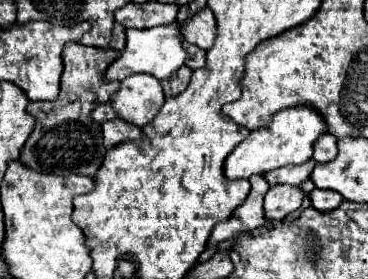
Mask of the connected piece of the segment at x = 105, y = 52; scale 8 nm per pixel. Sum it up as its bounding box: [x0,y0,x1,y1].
[20,42,120,176]

